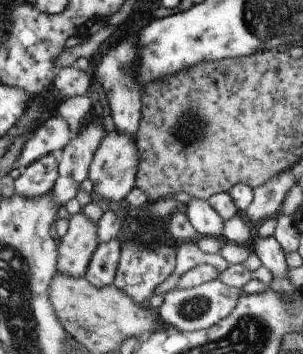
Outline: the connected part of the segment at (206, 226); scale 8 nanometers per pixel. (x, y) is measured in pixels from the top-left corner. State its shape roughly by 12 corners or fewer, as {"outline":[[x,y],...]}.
{"outline":[[188,198],[183,212],[200,236],[224,239],[223,219],[207,200]]}

